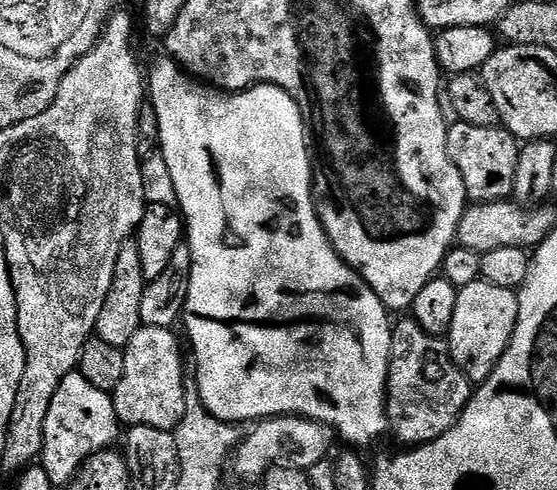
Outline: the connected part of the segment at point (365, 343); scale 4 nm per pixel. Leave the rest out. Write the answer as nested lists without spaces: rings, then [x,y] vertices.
[[[161,58],[148,71],[148,103],[156,109],[160,125],[158,143],[162,147],[162,159],[166,162],[170,183],[178,194],[176,203],[184,220],[184,235],[192,257],[186,310],[182,312],[180,323],[181,326],[186,326],[186,335],[190,338],[191,349],[194,350],[192,364],[203,405],[215,417],[233,425],[273,419],[276,415],[298,415],[322,424],[337,438],[339,435],[351,448],[362,449],[366,443],[366,435],[385,436],[388,431],[386,378],[392,349],[392,319],[380,297],[376,297],[376,293],[372,293],[372,289],[358,273],[340,258],[322,227],[322,216],[316,206],[316,167],[312,159],[310,163],[311,140],[308,138],[302,110],[293,97],[279,87],[259,85],[250,87],[247,91],[220,91],[217,87],[195,79],[193,75],[187,75],[175,59]]]

